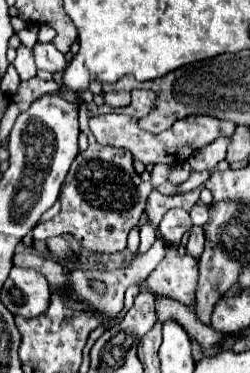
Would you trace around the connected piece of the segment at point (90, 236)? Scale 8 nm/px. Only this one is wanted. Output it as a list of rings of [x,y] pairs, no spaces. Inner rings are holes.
[[[83,104],[83,108],[79,110],[81,132],[85,132],[89,138],[89,148],[83,152],[85,160],[75,160],[71,164],[71,170],[59,194],[61,212],[55,218],[37,224],[33,228],[33,238],[49,240],[53,236],[73,234],[85,250],[103,254],[103,252],[119,252],[127,246],[127,234],[139,222],[145,210],[147,196],[151,194],[153,188],[149,182],[143,182],[135,172],[131,152],[127,152],[125,148],[115,146],[103,148],[103,144],[97,144],[95,136],[89,130],[89,118],[93,118],[95,114],[97,114],[95,104]]]

